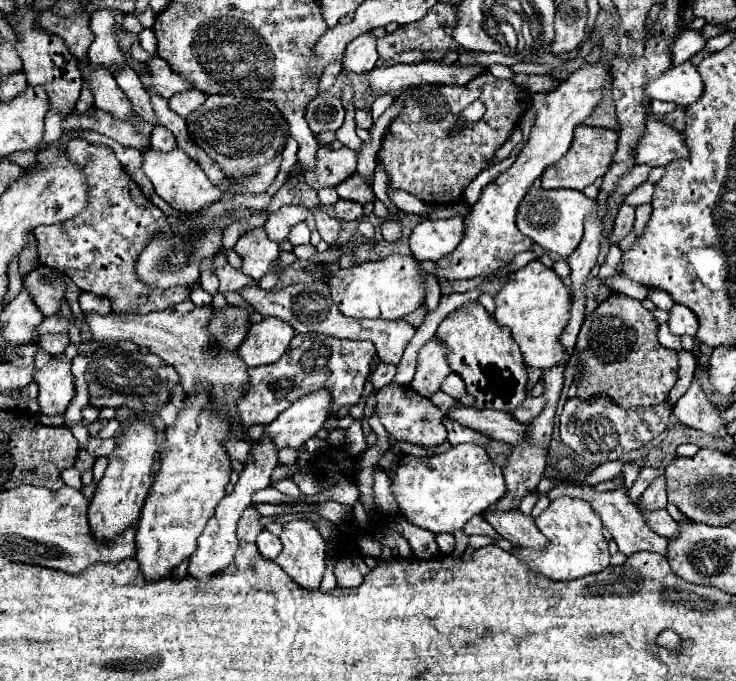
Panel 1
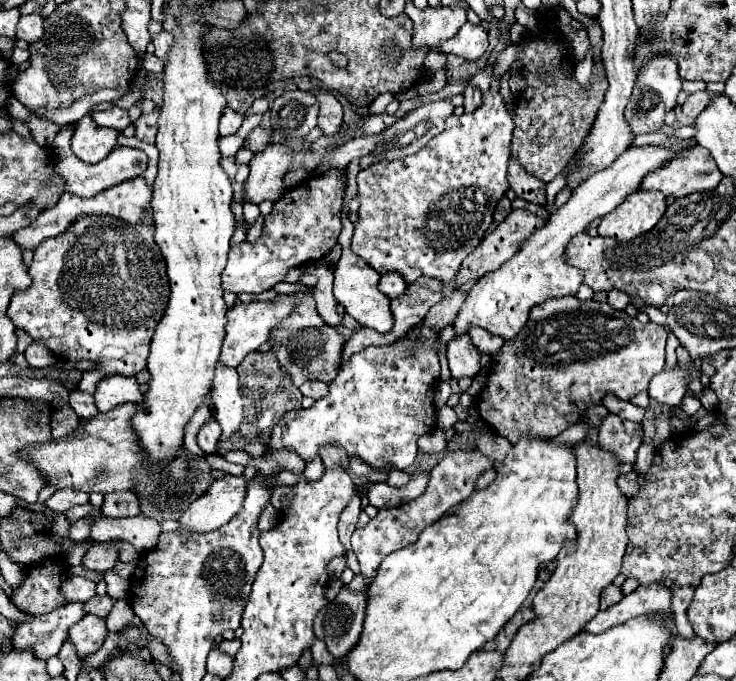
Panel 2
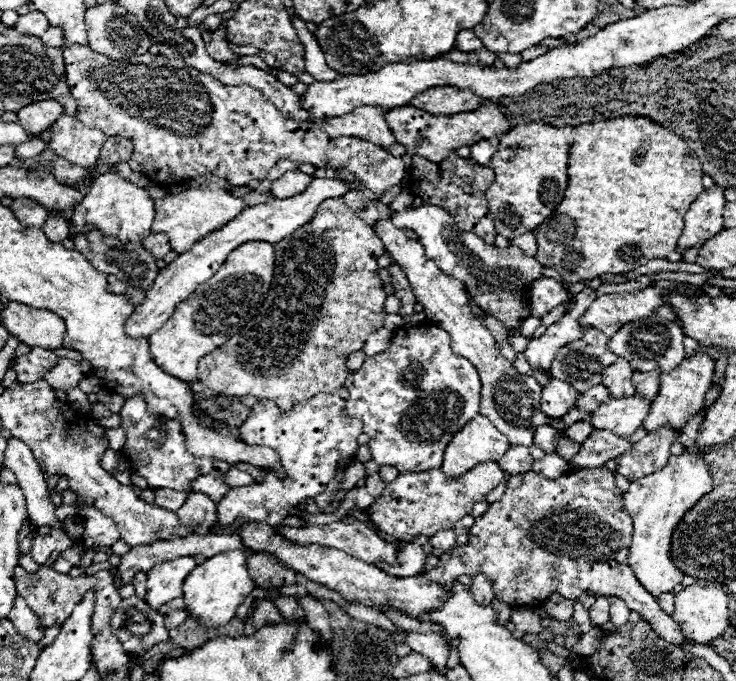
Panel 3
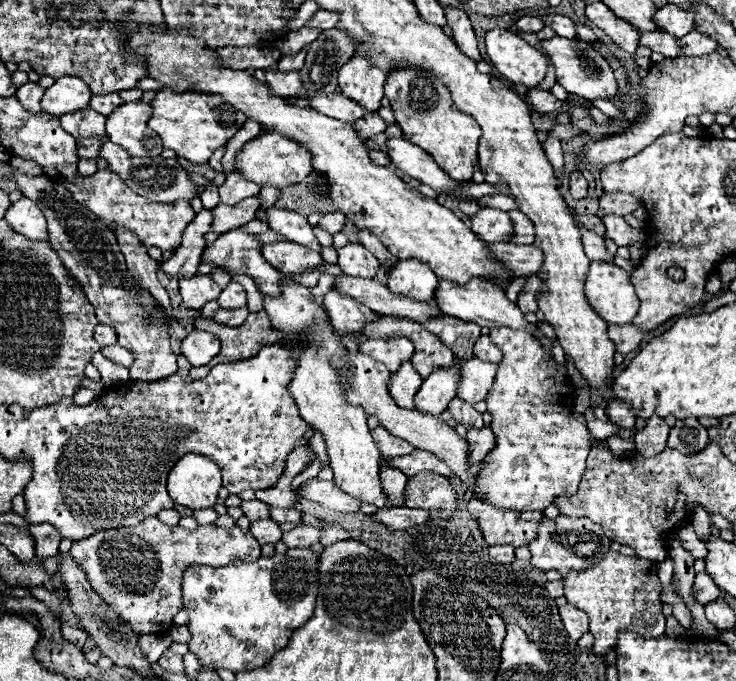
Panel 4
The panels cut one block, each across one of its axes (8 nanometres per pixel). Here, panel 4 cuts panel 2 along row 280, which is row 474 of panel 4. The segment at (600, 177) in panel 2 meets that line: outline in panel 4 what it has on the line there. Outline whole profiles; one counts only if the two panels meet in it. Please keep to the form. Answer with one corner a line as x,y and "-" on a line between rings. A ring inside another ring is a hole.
492,328
490,330
490,336
492,336
492,342
502,350
502,360
498,362
498,372
496,372
496,378
494,378
494,384
492,384
492,392
488,392
488,412
492,414
492,424
490,424
490,430
494,432
496,436
496,446
492,448
492,452
484,458
484,468
478,472
476,476
476,484
482,492
482,496
478,496
482,502
490,504
490,506
500,506
500,508
508,508
508,510
522,510
522,512
530,512
530,510
546,510
550,504
554,504
554,500
562,494
572,494
576,492
578,488
578,482
586,470
586,458
588,458
588,452
590,452
590,442
588,442
588,436
586,436
586,428
584,424
580,424
576,418
574,418
574,404
570,402
574,398
574,386
570,384
568,376
566,376
566,370
558,366
558,362
548,356
548,352
544,350
544,346
540,344
538,338
530,336
528,332
520,332
520,330
512,330
512,328

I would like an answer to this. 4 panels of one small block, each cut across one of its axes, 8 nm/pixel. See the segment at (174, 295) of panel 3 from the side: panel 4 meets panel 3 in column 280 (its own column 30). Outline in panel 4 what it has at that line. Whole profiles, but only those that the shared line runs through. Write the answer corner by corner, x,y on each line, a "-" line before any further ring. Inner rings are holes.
20,198
18,202
12,202
4,218
18,234
24,234
30,240
48,240
46,218
34,200

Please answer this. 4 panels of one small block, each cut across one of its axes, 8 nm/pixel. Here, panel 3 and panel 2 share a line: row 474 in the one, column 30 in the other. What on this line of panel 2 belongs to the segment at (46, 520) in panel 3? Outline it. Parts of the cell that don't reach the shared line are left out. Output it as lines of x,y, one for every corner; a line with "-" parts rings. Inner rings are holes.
34,14
34,16
22,16
18,22
18,30
16,30
16,40
26,40
28,44
38,42
44,34
44,20

